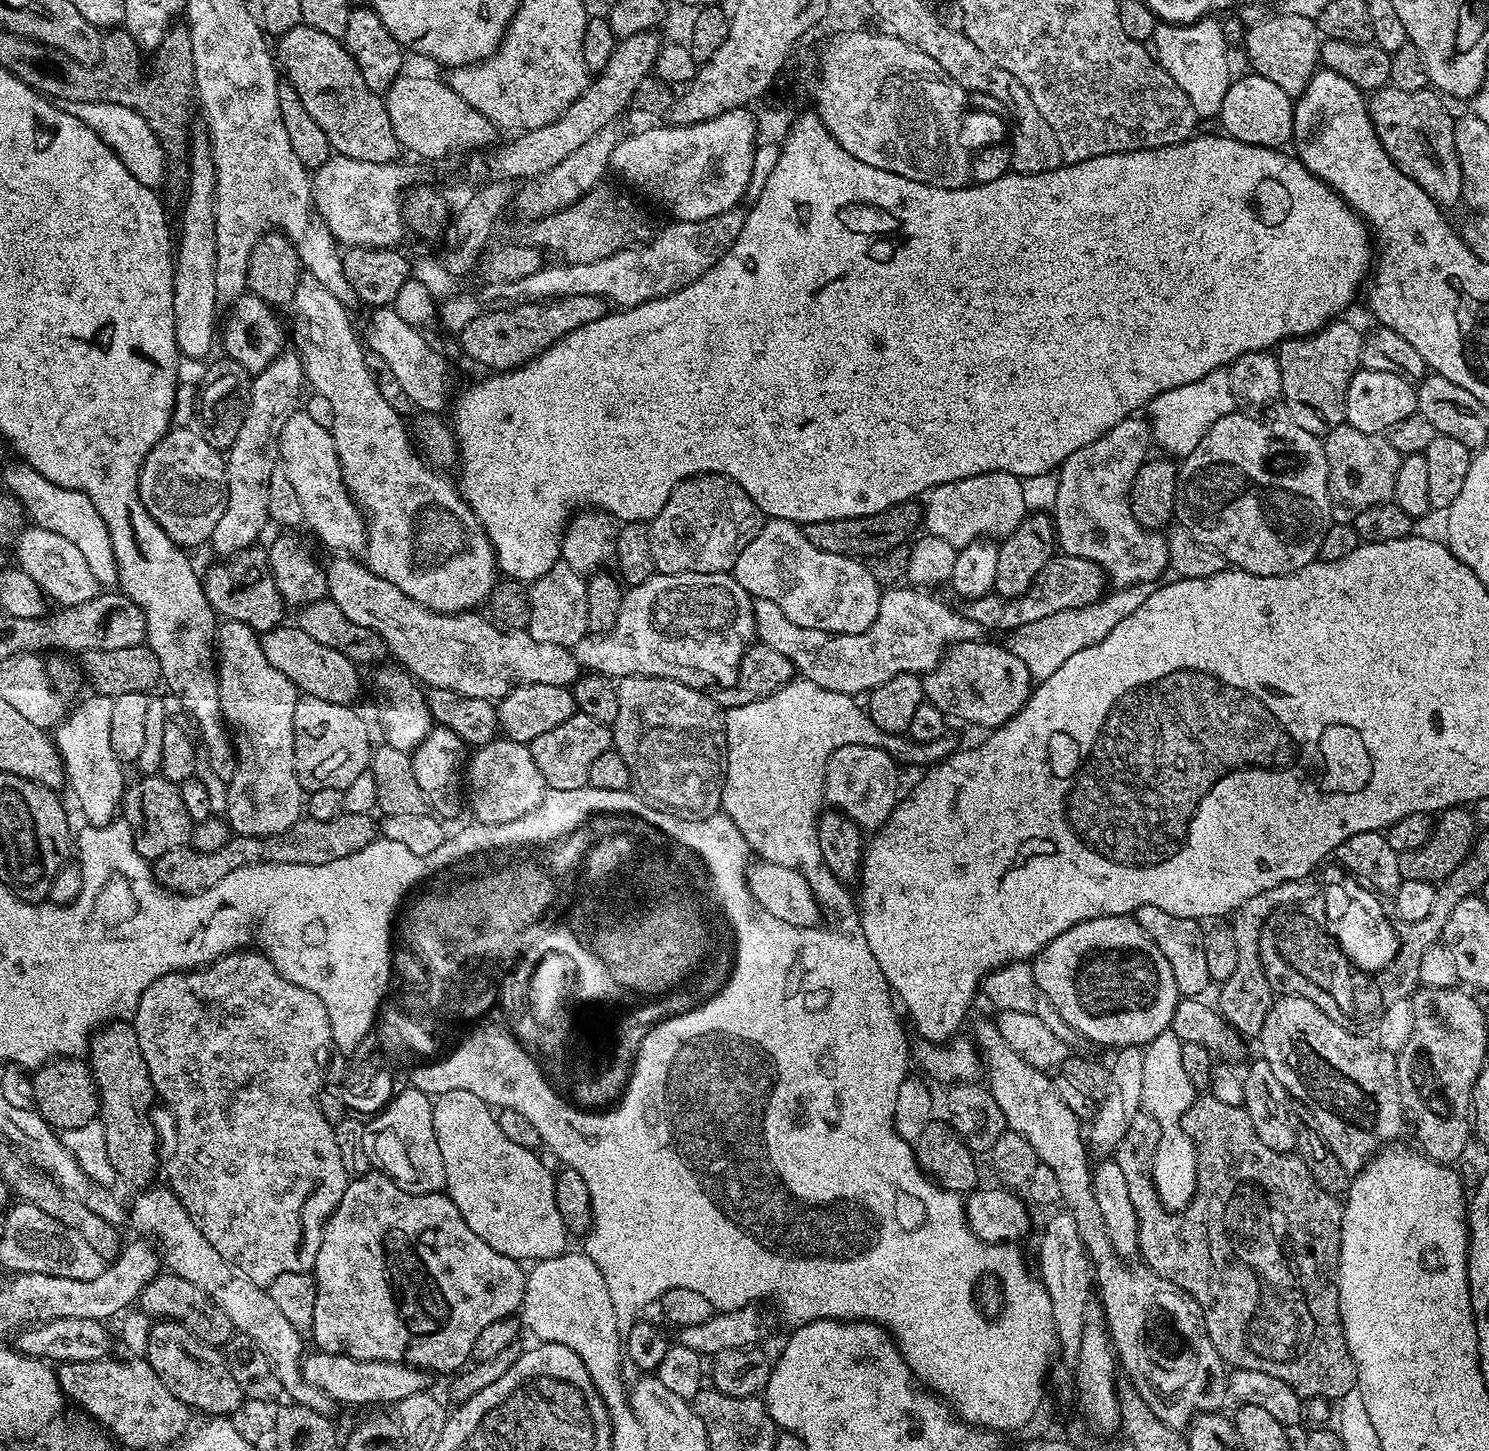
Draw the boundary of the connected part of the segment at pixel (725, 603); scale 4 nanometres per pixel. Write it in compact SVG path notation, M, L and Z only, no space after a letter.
M731 572L653 574L646 582L631 585L625 591L614 630L606 635L589 633L573 645L572 651L583 669L607 678L653 676L701 690L712 690L708 688L715 684L728 686L733 683L734 670L739 668L744 652L757 639L753 603L753 596L738 586Z

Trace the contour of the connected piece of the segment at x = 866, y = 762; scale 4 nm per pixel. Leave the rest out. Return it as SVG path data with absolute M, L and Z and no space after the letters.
M850 742L841 748L833 748L824 767L824 799L835 811L846 813L861 830L881 828L898 803L896 791L900 788L900 776L896 768L898 764L894 757L872 742Z

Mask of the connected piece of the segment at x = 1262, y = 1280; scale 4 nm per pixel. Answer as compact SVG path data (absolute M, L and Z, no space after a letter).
M1204 1094L1185 1113L1183 1125L1186 1134L1195 1140L1197 1156L1196 1192L1183 1211L1177 1211L1175 1214L1167 1211L1160 1203L1156 1189L1153 1188L1150 1165L1155 1156L1160 1132L1154 1118L1150 1118L1144 1112L1137 1112L1114 1151L1115 1162L1122 1170L1123 1177L1126 1178L1130 1199L1134 1204L1134 1213L1137 1214L1138 1252L1140 1256L1144 1255L1143 1263L1162 1278L1174 1282L1174 1286L1178 1286L1186 1295L1195 1300L1196 1306L1204 1318L1206 1334L1210 1336L1214 1350L1224 1359L1225 1365L1231 1366L1233 1369L1245 1368L1246 1370L1261 1371L1264 1374L1270 1374L1273 1378L1280 1378L1282 1382L1288 1383L1300 1398L1321 1396L1324 1400L1339 1402L1343 1396L1350 1394L1352 1388L1356 1387L1356 1367L1351 1354L1348 1353L1346 1338L1342 1330L1340 1307L1338 1306L1338 1286L1336 1285L1336 1267L1340 1261L1340 1227L1344 1213L1341 1201L1326 1190L1322 1190L1318 1186L1318 1182L1314 1182L1312 1171L1306 1166L1306 1162L1300 1160L1299 1156L1275 1152L1270 1150L1270 1146L1264 1145L1259 1140L1258 1134L1254 1134L1254 1126L1250 1126L1250 1114L1246 1114L1244 1107L1228 1106L1211 1094Z

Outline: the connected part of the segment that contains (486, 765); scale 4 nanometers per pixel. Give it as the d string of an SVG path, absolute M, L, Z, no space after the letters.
M497 738L489 744L479 745L471 753L466 765L466 800L472 803L472 812L477 821L483 824L510 824L524 814L529 814L541 802L546 795L546 785L538 766L534 766L531 747L527 743Z

